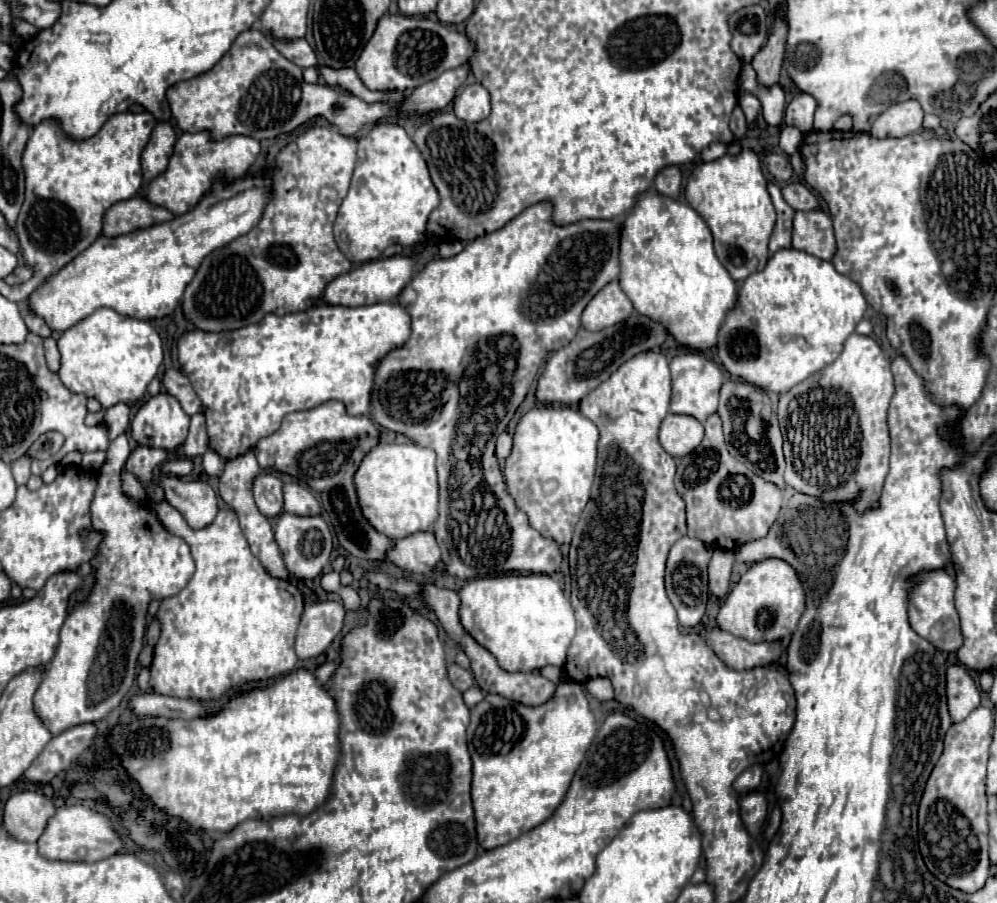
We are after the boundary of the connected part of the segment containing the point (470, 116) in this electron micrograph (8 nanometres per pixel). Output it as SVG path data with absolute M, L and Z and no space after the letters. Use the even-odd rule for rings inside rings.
M469 84L453 100L455 116L465 122L481 122L491 112L491 96L481 84Z

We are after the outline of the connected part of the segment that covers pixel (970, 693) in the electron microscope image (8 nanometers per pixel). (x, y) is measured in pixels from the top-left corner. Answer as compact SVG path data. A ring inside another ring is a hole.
M963 664L947 668L947 704L953 722L961 722L981 706L981 688Z

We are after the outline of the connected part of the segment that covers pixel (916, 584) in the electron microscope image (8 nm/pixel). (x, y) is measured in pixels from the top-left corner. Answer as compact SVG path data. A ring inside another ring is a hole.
M927 570L913 578L913 588L909 592L909 624L911 628L929 640L937 650L957 652L963 646L959 616L953 602L955 580L945 570Z

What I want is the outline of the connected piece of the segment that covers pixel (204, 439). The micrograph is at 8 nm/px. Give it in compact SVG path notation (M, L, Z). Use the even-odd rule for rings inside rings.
M201 412L193 414L189 428L191 430L189 430L187 442L177 452L185 454L187 458L195 458L195 456L201 456L209 448L209 436L207 436L207 428L205 428L205 416Z

